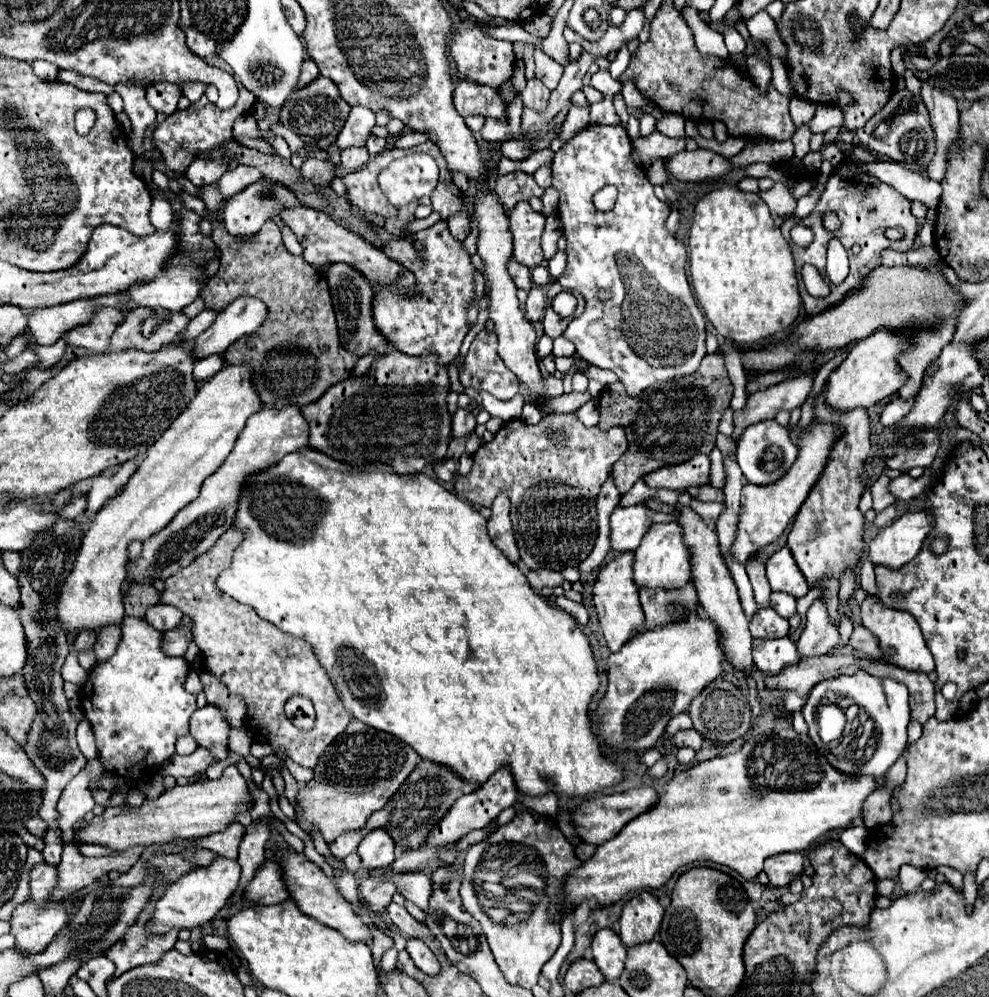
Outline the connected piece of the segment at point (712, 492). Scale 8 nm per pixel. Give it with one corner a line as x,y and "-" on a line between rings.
703,485
703,487
691,487
687,489
687,493
699,501
717,501
717,503
723,503
723,491
719,489
713,489
711,485

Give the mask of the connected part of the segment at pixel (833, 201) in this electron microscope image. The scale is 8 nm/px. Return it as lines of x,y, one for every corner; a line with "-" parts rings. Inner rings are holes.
853,147
853,149
847,151
845,155
847,156
845,157
847,161
841,163
841,167
839,167
839,169
843,169
845,173
833,171
833,173
829,175
829,179
825,181
825,187
823,187
823,191
821,191
821,197
819,197
815,209
813,209
807,217
803,217
803,219
787,219
787,221
781,225
781,231
783,231
785,239
789,241
789,245
791,245
791,249
793,249
793,257
795,257
795,265
797,265
797,275
801,273
801,267
807,263
807,265
817,267
817,271
825,277
825,253
827,253
827,243
831,241
831,235
833,235
833,233
829,233
829,231
821,225
821,215
823,215
827,209
831,209
831,211
837,211
839,219
843,219
841,229
839,229
839,233
837,233
835,237
841,241
841,245
843,245
843,247
847,249
847,253
849,253
849,261
851,261
849,277
847,277
841,285
833,285
833,283
831,283
831,285
829,285
829,287
831,287
831,295
825,297
825,299
811,297
811,295
805,291
803,283
801,283
799,287
801,287
801,297
803,297
803,309
805,309
807,315
817,315
817,313
823,313
825,309
831,309
831,307
839,305
847,295
855,293
855,291
863,285
865,277
867,277
875,267
881,265
881,253
883,253
885,249
909,251
909,249
915,245
915,237
917,237
917,231
919,231
919,223
917,223
917,219
915,219
913,213
911,213
911,201
905,199
901,193
897,193
891,185
881,183
877,177
873,177
873,175
865,169
867,163
875,161
875,155
871,155
871,153
869,153
867,149
863,149
863,147
-
797,223
801,223
801,225
805,225
805,227
809,227
809,229
813,231
815,237
813,237
811,245
807,245
807,247
797,247
797,245
791,241
789,231
791,231
791,227
797,225
-
889,227
903,227
903,229
907,231
905,239
903,239
903,241
889,241
889,239
885,237
885,229
889,229

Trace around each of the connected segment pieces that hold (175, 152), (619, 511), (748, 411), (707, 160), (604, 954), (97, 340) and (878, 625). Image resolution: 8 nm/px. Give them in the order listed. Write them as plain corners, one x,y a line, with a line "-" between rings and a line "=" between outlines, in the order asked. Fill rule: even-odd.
239,89
239,99
235,103
235,109
229,111
219,111
217,105
210,102
205,95
199,101
191,104
186,110
176,110
175,113
169,115
153,133
153,145
161,151
167,167
175,173
185,173
187,165
195,159
195,153
205,153
205,151
213,151
215,147
219,147
221,143
231,139
231,127
235,117
245,115
251,111
253,103
257,101
251,93
247,93
247,89
=
643,503
631,507
617,507
611,515
611,549
635,551
653,523
667,523
673,519
673,515
651,511
=
799,375
793,379
787,379
779,385
773,385
765,391
757,391
747,399
745,409
735,411
735,431
733,439
737,441
741,433
759,421
773,419
779,411
793,411
795,407
801,407
811,391
813,375
=
695,149
695,151
681,151
665,159
665,169
679,181
695,183
727,175
731,171
731,161
715,151
=
611,929
597,931
593,937
593,943
591,943
591,951
593,951
593,961
597,963
605,981
613,981
623,973
627,949
619,941
615,931
611,931
=
103,307
89,325
81,325
65,333
65,343
85,347
93,353
111,353
111,335
123,323
125,315
119,309
=
865,599
859,609
861,609
861,623
863,623
863,627
867,627
879,639
881,651
883,651
883,659
887,663
899,665
901,669
907,669
907,671
931,673
935,669
933,655
931,655
931,651
925,645
921,627
917,625
917,621
911,615
905,615
903,611
887,609
883,603
873,601
873,599

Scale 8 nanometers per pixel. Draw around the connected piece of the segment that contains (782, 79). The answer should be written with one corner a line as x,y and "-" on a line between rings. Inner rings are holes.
769,55
769,63
771,63
771,69
773,69
773,79
771,83
775,85
775,89
787,97
791,97
791,85
787,85
787,69
785,69
785,63
775,57
775,55

